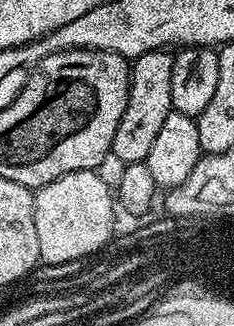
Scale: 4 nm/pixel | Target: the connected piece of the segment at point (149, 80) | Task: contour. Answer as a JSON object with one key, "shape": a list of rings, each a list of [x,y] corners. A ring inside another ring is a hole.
{"shape":[[[168,49],[152,50],[132,59],[127,108],[123,108],[123,120],[119,120],[119,128],[115,128],[115,140],[111,140],[111,151],[127,164],[145,160],[167,116],[174,113],[171,100],[172,71],[173,54]]]}

